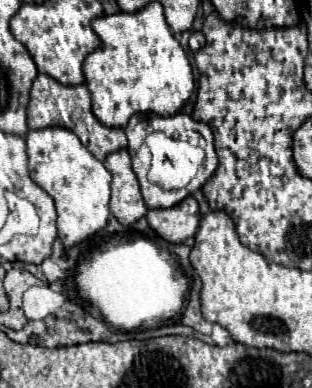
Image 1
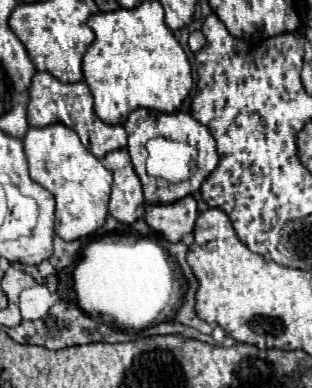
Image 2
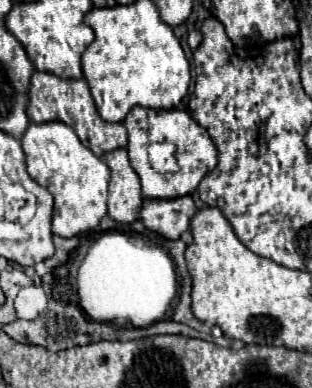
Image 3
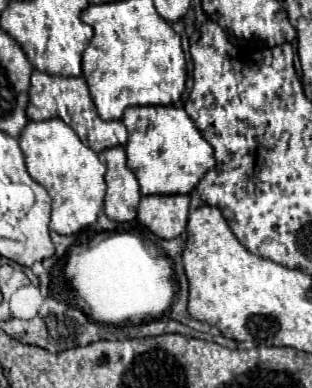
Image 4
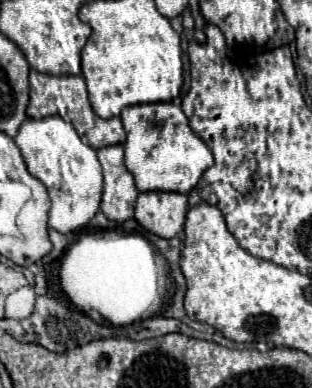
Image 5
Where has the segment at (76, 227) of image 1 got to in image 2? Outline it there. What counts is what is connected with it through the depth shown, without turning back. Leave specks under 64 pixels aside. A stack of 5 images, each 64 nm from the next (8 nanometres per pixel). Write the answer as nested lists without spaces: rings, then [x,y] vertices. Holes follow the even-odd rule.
[[[64,124],[30,128],[24,136],[24,152],[30,178],[56,198],[56,234],[66,242],[94,234],[108,216],[112,172],[106,170],[102,162],[82,146],[78,134]]]

